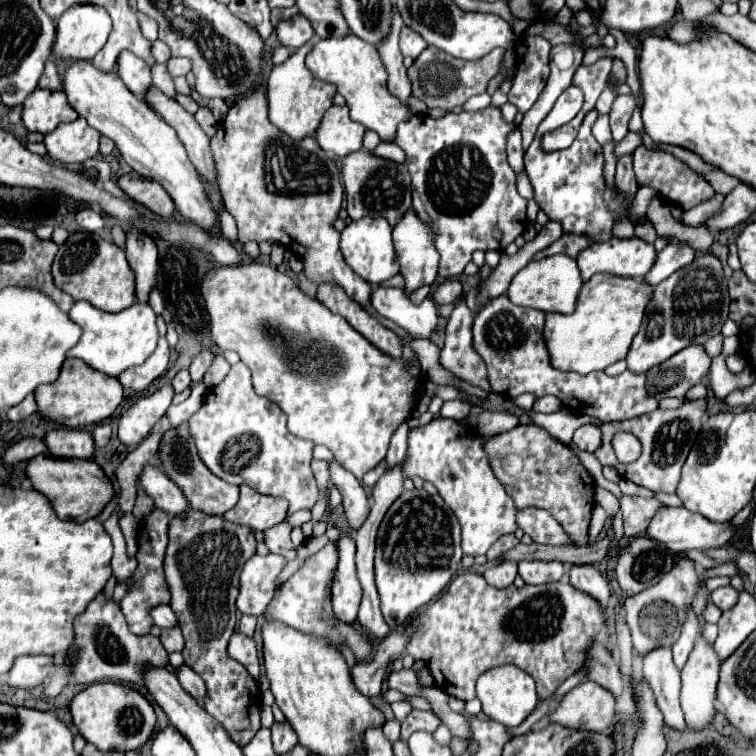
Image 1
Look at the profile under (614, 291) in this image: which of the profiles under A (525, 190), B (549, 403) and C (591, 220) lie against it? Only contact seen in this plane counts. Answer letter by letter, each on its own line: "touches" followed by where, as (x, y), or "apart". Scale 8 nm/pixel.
A: apart
B: apart
C: apart

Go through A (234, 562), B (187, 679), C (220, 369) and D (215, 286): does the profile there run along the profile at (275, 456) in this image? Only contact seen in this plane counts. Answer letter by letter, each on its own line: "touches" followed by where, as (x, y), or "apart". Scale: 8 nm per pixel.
A: apart
B: apart
C: touches (222, 380)
D: touches (274, 403)

